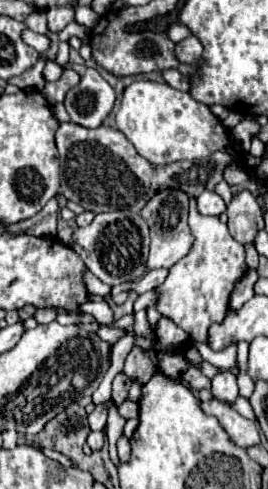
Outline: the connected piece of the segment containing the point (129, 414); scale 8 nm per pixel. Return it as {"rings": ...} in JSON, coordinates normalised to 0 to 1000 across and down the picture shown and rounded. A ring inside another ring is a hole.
{"rings":[[[466,816],[451,828],[444,828],[444,845],[451,845],[451,853],[459,857],[489,857],[515,853],[519,832],[504,820],[489,820],[489,816]]]}

